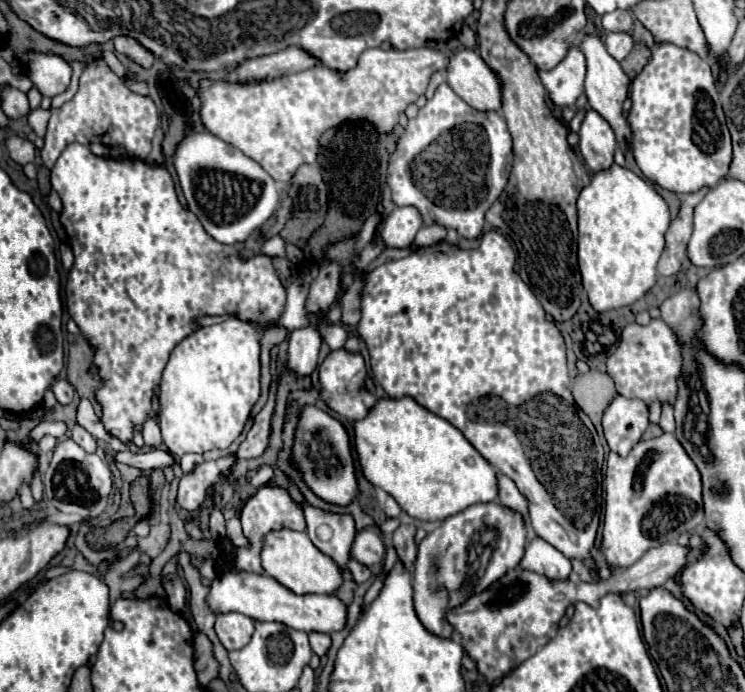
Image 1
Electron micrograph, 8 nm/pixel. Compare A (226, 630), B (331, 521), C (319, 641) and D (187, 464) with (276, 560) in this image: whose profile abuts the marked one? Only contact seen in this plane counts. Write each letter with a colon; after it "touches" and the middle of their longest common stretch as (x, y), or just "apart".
A: apart
B: touches (324, 553)
C: apart
D: apart

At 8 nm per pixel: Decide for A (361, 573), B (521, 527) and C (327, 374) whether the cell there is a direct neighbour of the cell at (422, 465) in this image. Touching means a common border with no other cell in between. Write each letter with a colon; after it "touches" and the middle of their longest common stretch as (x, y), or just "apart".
A: apart
B: touches (466, 507)
C: touches (366, 413)

